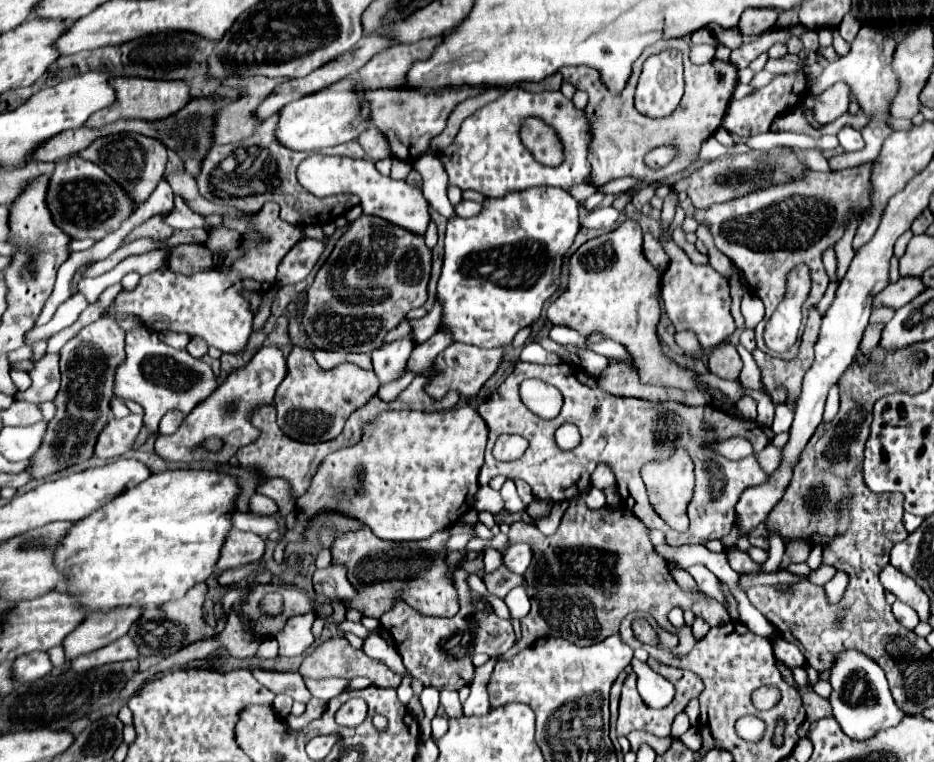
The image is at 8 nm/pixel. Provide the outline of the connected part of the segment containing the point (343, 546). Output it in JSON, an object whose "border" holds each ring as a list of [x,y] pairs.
{"border":[[[371,528],[347,532],[335,540],[333,562],[345,564],[349,582],[357,588],[357,596],[341,600],[345,608],[357,608],[365,616],[381,618],[393,608],[397,600],[407,602],[411,608],[425,616],[453,616],[459,612],[459,596],[451,580],[451,566],[447,568],[445,556],[451,532],[441,530],[431,538],[419,542],[391,542],[377,538]]]}

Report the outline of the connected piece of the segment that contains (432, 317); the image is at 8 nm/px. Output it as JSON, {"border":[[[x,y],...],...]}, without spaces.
{"border":[[[436,301],[432,310],[427,312],[427,316],[419,318],[419,320],[409,320],[409,326],[413,330],[415,342],[421,344],[423,340],[431,338],[431,334],[436,332],[443,314],[443,304]]]}

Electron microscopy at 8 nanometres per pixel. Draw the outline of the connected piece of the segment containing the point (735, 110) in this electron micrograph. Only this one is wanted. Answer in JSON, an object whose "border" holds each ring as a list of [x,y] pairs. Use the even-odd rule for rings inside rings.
{"border":[[[783,74],[783,76],[777,76],[769,86],[759,88],[751,96],[747,96],[747,98],[731,104],[729,110],[727,110],[727,114],[725,114],[725,118],[723,118],[723,128],[727,128],[731,134],[737,134],[737,136],[753,136],[753,134],[767,132],[769,126],[771,126],[771,122],[777,118],[777,114],[781,114],[787,108],[795,106],[793,102],[797,102],[797,98],[793,98],[793,96],[799,96],[807,88],[805,80],[803,80],[803,84],[795,84],[799,76],[801,74]]]}

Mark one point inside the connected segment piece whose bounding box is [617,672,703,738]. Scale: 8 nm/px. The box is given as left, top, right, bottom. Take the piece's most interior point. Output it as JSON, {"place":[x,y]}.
{"place":[634,714]}

